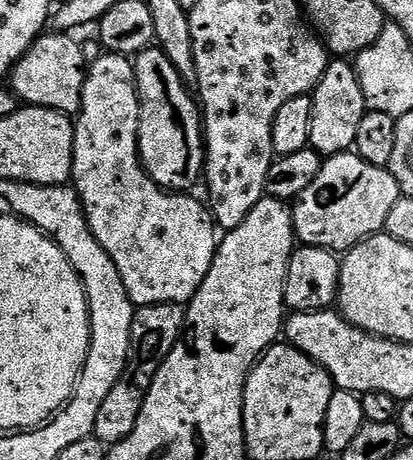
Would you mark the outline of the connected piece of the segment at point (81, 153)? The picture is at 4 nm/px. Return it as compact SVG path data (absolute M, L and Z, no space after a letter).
M102 52L102 57L97 62L88 66L83 87L83 99L81 100L81 112L75 117L75 147L73 148L73 176L72 188L77 190L77 197L81 206L85 209L85 215L89 219L89 230L95 235L95 239L107 251L107 255L115 263L119 275L123 279L123 287L127 291L130 301L134 306L143 305L179 305L184 306L192 301L193 296L199 291L203 279L207 279L207 271L211 271L211 263L217 254L219 244L219 229L215 224L212 212L207 208L204 200L196 201L181 191L170 191L161 188L154 183L141 165L141 155L137 152L137 136L139 135L139 99L137 98L137 80L133 74L133 61L120 53Z

